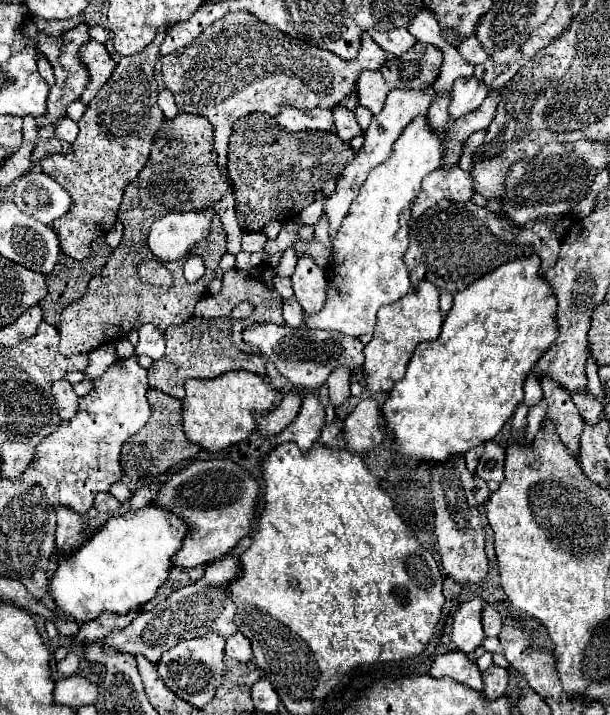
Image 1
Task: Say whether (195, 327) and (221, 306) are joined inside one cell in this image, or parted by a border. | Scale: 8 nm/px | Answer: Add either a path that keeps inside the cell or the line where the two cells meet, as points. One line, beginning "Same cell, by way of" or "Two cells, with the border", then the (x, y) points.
Two cells, with the border (193, 315), (198, 318), (211, 319), (230, 317)

